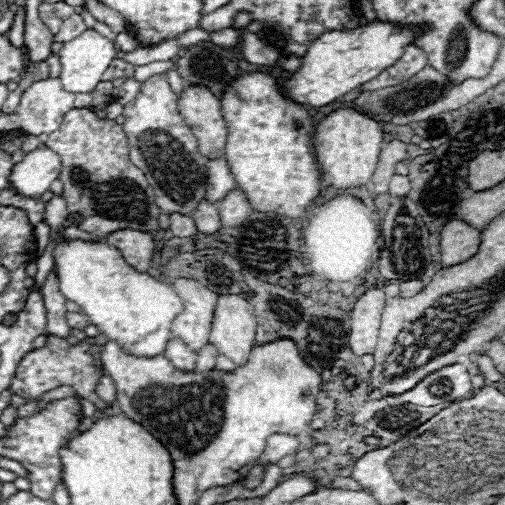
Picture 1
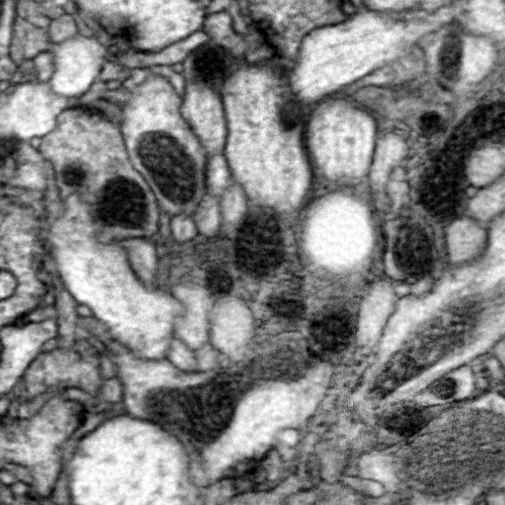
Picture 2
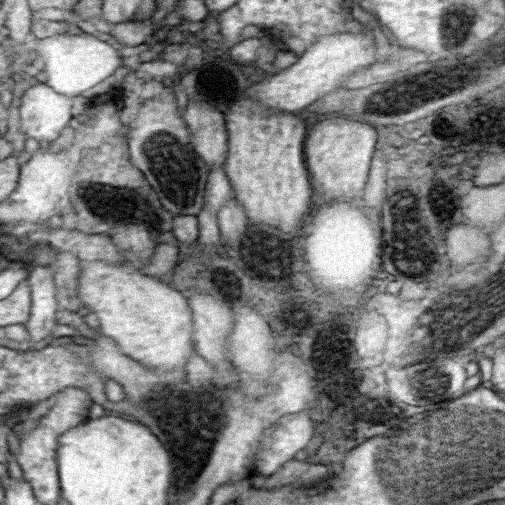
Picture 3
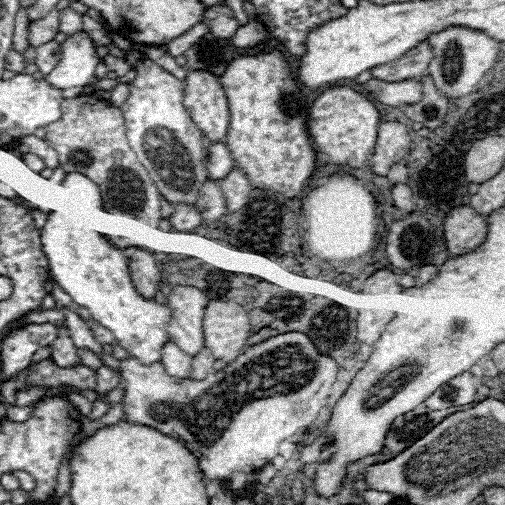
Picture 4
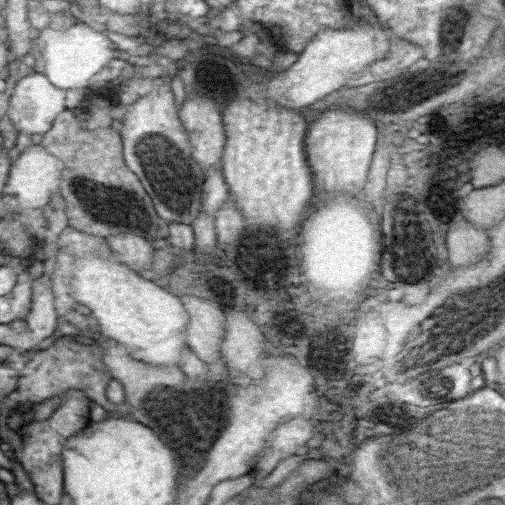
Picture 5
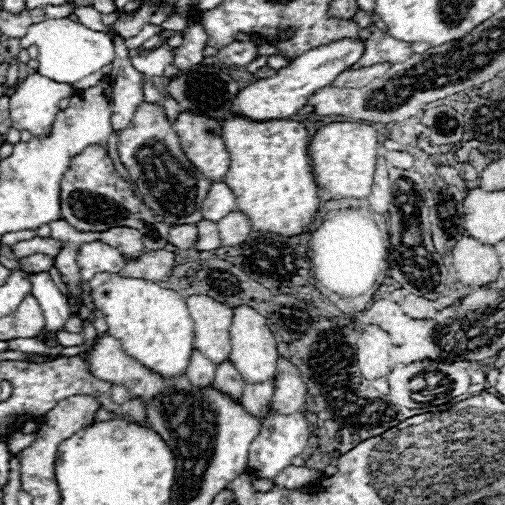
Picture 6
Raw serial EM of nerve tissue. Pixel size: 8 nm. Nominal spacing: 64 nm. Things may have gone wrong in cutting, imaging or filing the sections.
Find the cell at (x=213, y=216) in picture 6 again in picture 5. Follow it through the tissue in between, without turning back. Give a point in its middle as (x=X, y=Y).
(x=217, y=192)

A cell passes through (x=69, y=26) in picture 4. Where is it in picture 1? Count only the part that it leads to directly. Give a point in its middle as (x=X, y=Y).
(x=74, y=26)

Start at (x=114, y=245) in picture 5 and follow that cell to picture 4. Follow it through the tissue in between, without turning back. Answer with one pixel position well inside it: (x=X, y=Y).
(x=145, y=271)

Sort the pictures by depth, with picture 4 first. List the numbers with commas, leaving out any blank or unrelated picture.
4, 2, 1, 5, 3, 6

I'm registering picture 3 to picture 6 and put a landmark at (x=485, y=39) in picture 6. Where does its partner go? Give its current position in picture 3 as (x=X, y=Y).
(x=489, y=54)

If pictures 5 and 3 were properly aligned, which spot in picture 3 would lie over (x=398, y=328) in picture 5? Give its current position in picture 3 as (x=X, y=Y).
(x=397, y=321)

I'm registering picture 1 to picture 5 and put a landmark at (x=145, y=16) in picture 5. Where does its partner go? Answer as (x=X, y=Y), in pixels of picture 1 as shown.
(x=144, y=15)

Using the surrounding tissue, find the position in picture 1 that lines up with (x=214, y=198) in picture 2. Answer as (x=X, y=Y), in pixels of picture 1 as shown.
(x=215, y=196)

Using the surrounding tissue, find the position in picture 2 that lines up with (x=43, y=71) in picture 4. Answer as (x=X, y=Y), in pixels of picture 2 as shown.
(x=40, y=81)

